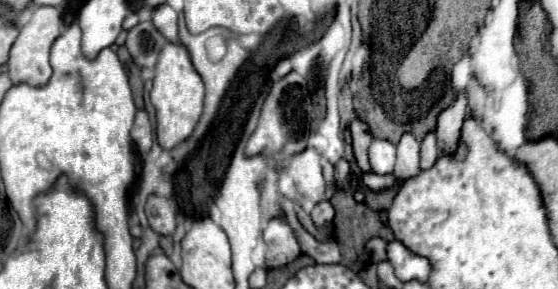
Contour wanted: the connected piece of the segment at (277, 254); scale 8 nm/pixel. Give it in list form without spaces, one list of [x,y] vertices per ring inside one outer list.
[[[277,215],[275,219],[271,219],[267,223],[267,227],[263,229],[263,239],[267,243],[267,261],[265,263],[269,269],[283,267],[301,253],[295,233],[287,225],[283,215]]]

